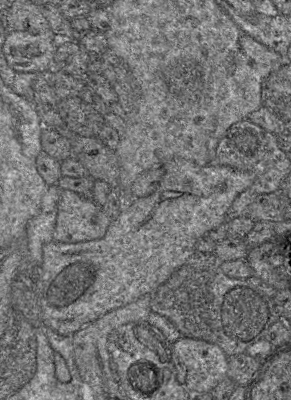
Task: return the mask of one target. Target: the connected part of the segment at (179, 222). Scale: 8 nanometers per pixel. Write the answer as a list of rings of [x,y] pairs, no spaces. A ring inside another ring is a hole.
[[[174,158],[166,162],[162,168],[164,170],[164,174],[157,189],[146,197],[134,198],[128,209],[121,211],[118,217],[111,221],[103,238],[78,243],[60,243],[53,240],[43,247],[40,278],[35,283],[38,302],[41,307],[40,325],[50,328],[62,336],[72,336],[75,332],[97,320],[107,312],[125,306],[147,294],[152,295],[156,289],[164,284],[177,269],[187,264],[188,259],[196,251],[196,244],[200,238],[204,237],[210,230],[220,224],[226,223],[227,212],[233,201],[242,192],[250,188],[255,181],[255,174],[250,172],[238,171],[231,167],[218,165],[216,163],[198,165],[191,160],[183,158]]]

